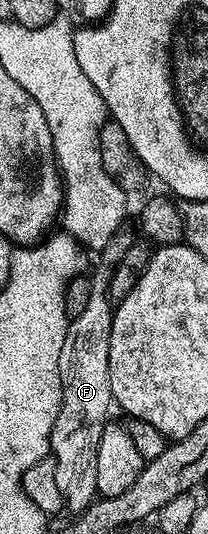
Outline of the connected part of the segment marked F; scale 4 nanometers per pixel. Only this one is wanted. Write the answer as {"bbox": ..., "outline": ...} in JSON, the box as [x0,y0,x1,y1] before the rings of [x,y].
{"bbox":[50,273,113,515],"outline":[[[94,273],[90,274],[91,278],[91,294],[89,295],[89,303],[85,306],[85,311],[81,311],[81,315],[77,315],[76,317],[70,318],[69,324],[67,326],[67,330],[65,331],[65,343],[61,343],[61,359],[59,360],[59,378],[61,379],[61,407],[57,411],[57,419],[53,423],[53,431],[51,432],[51,452],[50,456],[55,459],[55,475],[57,477],[57,491],[61,491],[61,495],[63,496],[63,504],[69,510],[70,508],[74,512],[73,514],[79,515],[83,512],[83,510],[87,509],[93,501],[96,500],[97,497],[97,447],[101,443],[101,435],[103,434],[103,429],[109,424],[109,418],[107,417],[111,413],[111,409],[113,410],[113,398],[111,396],[111,388],[109,387],[109,335],[111,334],[111,314],[113,312],[113,302],[110,297],[107,295],[107,283],[109,280],[108,274],[104,273]]]}

